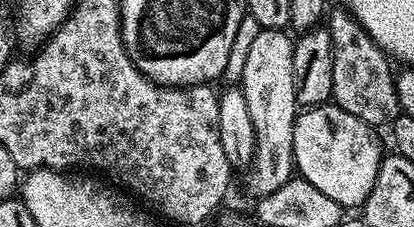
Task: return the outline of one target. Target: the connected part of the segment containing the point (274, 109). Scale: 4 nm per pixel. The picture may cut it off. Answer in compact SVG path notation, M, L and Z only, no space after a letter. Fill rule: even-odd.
M261 29L246 52L246 64L242 73L242 89L250 108L250 120L256 136L262 140L294 140L294 126L298 113L296 91L298 89L298 66L292 63L292 42L283 29Z

